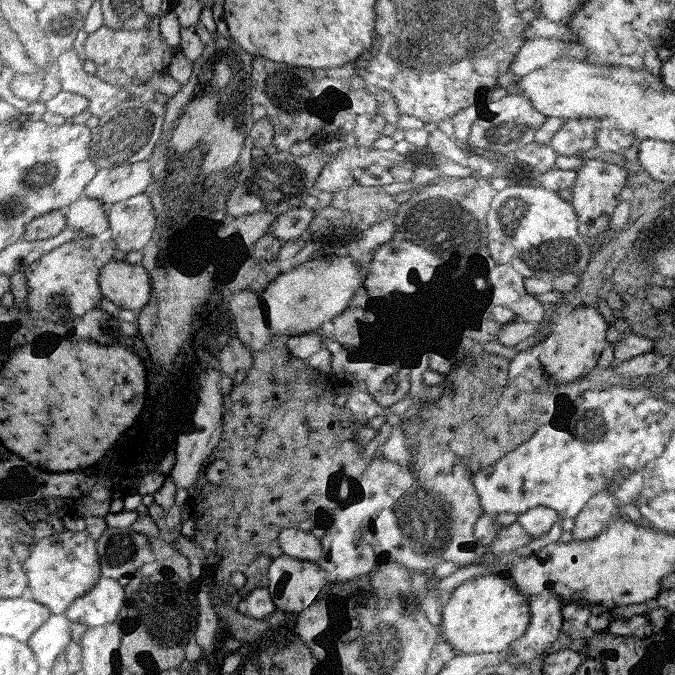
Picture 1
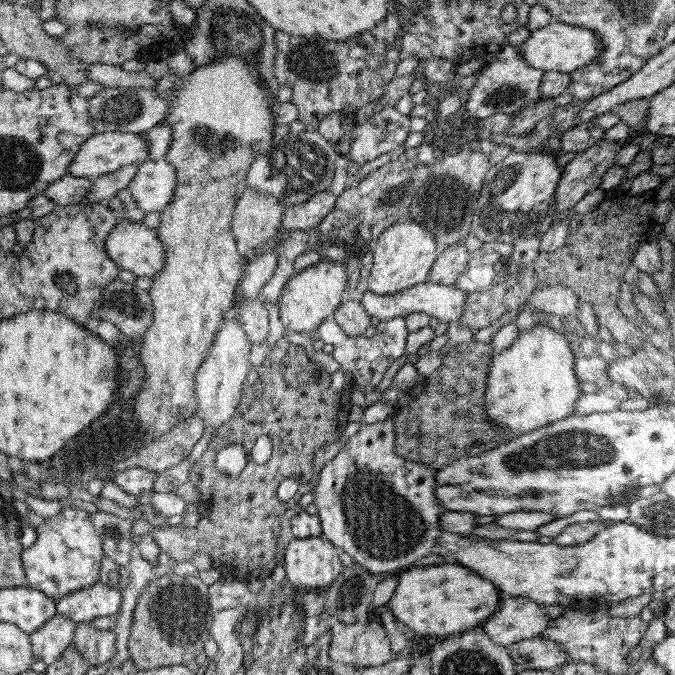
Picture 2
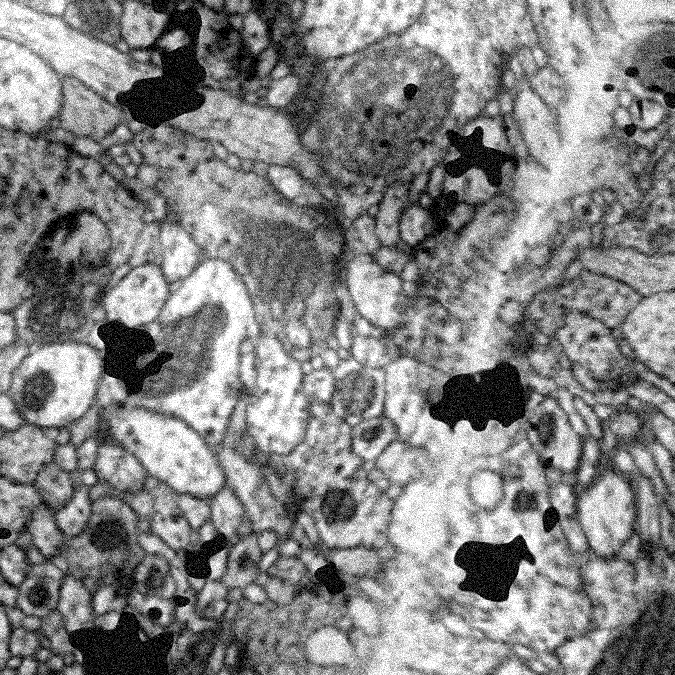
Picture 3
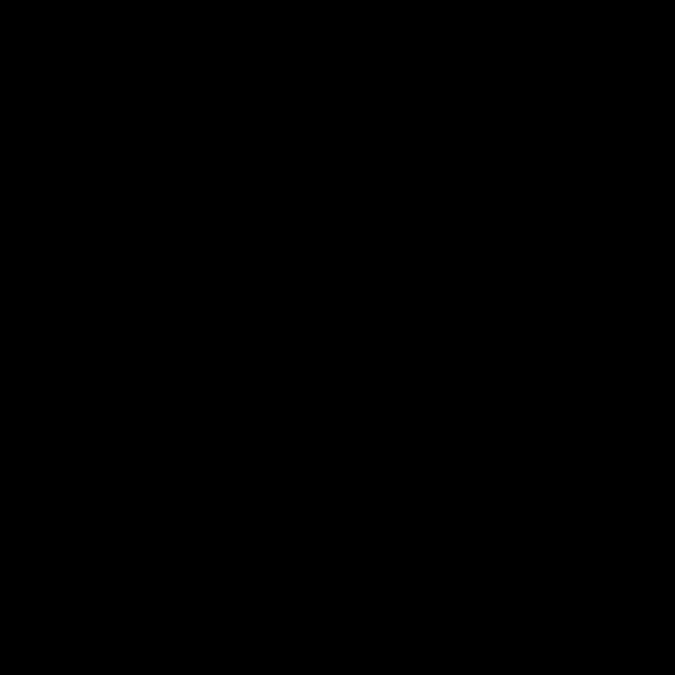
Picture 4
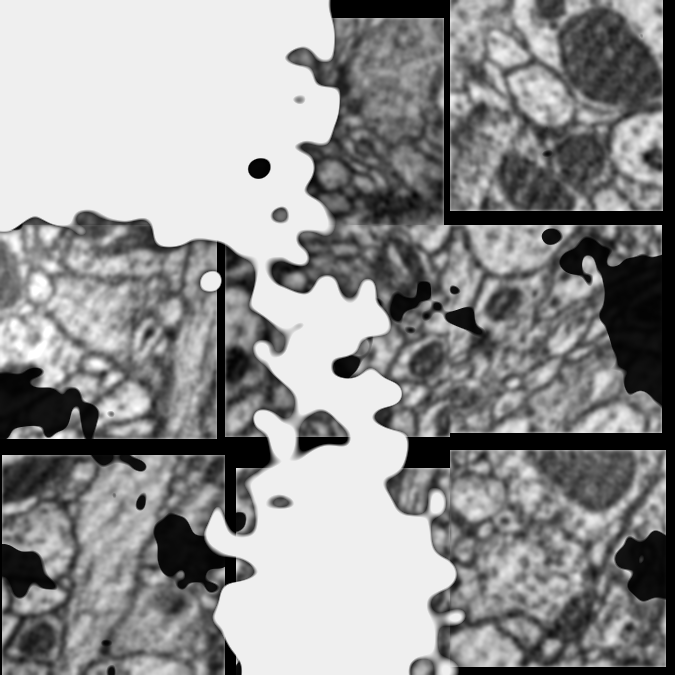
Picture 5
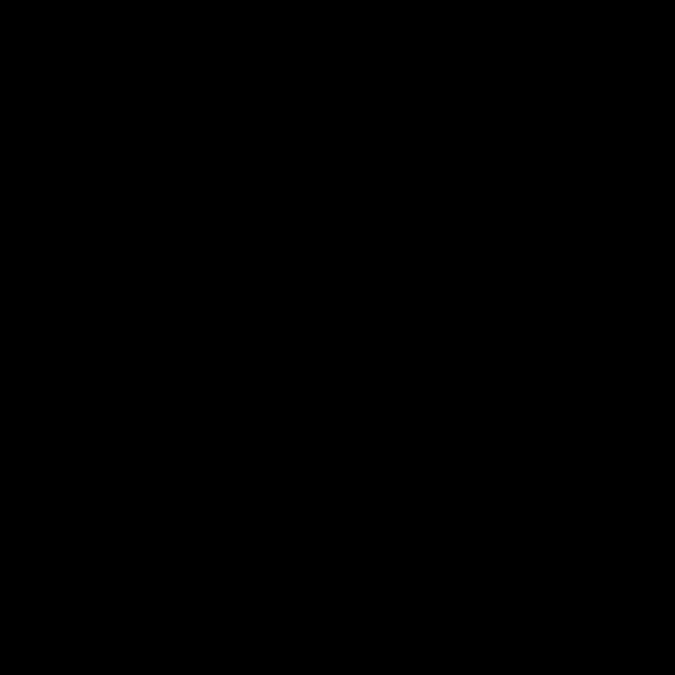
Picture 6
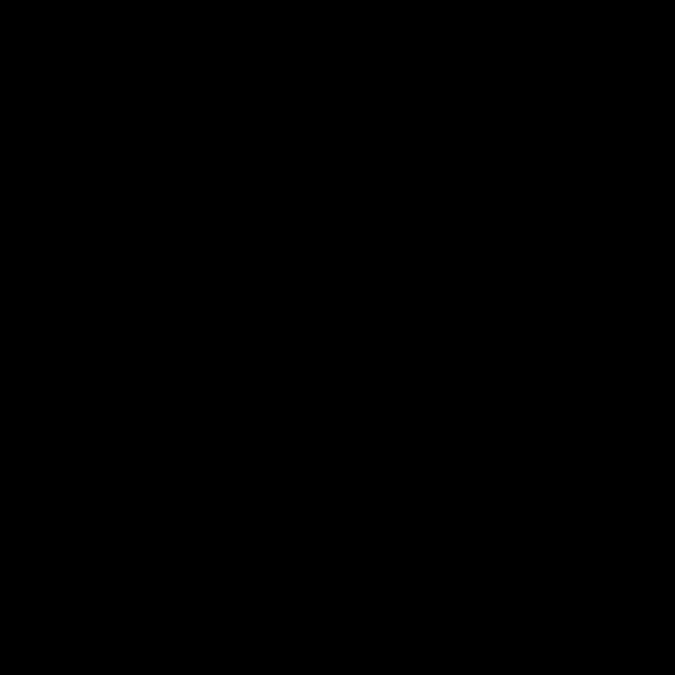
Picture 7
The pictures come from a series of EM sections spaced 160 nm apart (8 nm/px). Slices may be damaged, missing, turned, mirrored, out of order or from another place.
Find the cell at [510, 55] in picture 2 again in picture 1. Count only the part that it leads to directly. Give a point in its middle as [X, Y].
[508, 126]

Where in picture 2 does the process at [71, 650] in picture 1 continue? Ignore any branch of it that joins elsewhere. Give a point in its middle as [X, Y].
[73, 667]

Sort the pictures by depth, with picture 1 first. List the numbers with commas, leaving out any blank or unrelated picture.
1, 2, 5, 3

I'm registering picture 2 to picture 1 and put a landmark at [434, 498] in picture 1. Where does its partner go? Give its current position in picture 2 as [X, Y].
[387, 506]

